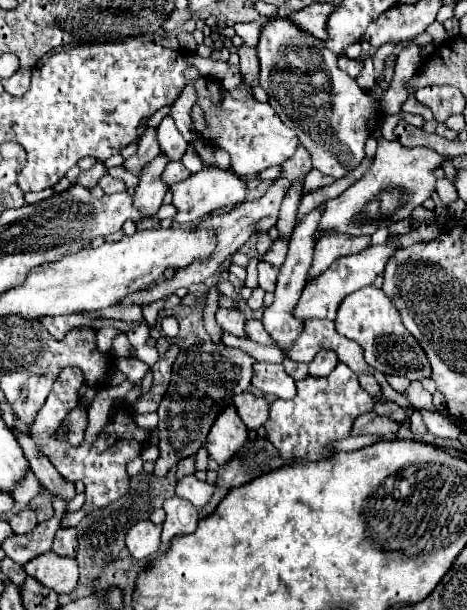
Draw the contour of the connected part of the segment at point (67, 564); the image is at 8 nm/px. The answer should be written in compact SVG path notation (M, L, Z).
M45 552L29 560L23 568L29 576L33 576L43 586L55 590L57 594L71 594L77 586L79 572L75 558L63 558L53 552Z

